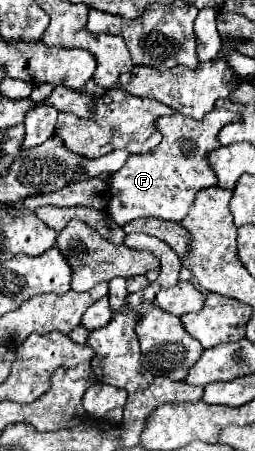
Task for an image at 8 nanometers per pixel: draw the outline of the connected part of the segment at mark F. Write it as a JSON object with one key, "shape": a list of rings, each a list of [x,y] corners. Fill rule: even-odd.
{"shape":[[[213,109],[199,121],[179,113],[159,117],[155,127],[163,135],[161,143],[147,155],[131,155],[127,163],[113,173],[113,183],[109,187],[109,213],[113,221],[123,227],[137,217],[159,217],[169,221],[185,219],[195,195],[217,183],[215,173],[207,163],[207,153],[219,147],[219,129],[235,119],[237,115],[227,109]]]}

